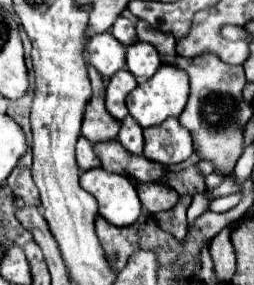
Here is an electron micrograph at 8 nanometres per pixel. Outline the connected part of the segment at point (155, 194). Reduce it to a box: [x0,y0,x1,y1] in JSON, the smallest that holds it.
[136,183,180,213]

